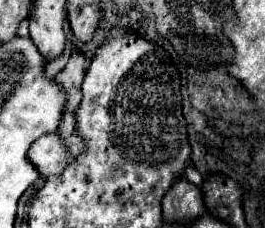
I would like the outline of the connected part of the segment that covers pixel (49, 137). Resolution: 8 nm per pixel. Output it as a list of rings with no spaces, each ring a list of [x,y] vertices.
[[[51,132],[35,140],[35,146],[31,146],[29,150],[29,162],[39,168],[39,174],[43,178],[51,174],[59,176],[67,166],[67,152],[59,134]]]

